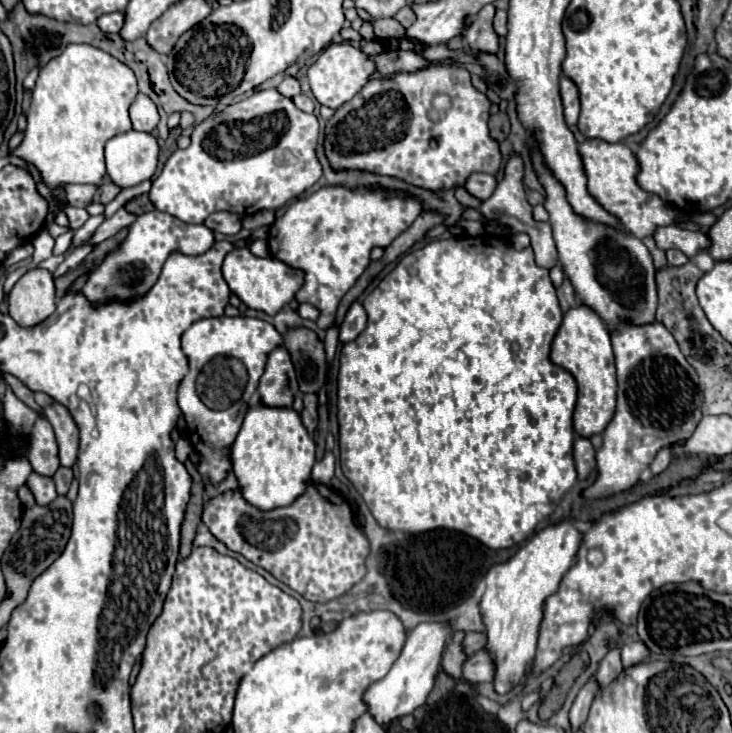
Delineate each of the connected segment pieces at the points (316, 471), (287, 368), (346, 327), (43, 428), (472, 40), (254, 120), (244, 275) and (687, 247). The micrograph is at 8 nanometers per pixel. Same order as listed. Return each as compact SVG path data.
M326 451L323 459L316 462L312 469L311 478L316 483L328 485L335 474L335 457L332 452Z
M284 345L276 347L266 361L266 371L258 385L260 401L270 407L290 407L298 393L292 357Z
M354 301L340 325L340 341L342 343L354 341L364 329L366 329L366 311L358 301Z
M38 419L32 433L30 433L30 465L34 473L44 477L54 477L58 463L58 445L54 439L54 429L46 419Z
M494 5L482 7L472 19L472 25L464 31L464 41L472 51L482 51L482 53L498 53L498 35L492 29L492 19L494 19Z
M264 89L264 91L256 91L252 97L244 99L244 101L238 101L230 107L226 107L224 111L220 113L212 113L210 117L206 117L202 123L198 123L190 135L192 143L186 147L186 149L176 149L170 159L166 161L162 173L158 179L154 179L152 183L152 189L150 189L150 199L152 203L156 205L158 211L164 211L164 213L170 213L178 219L182 219L184 223L202 223L208 215L216 213L216 211L230 211L230 213L236 213L240 217L246 217L246 215L252 215L256 211L262 211L262 209L270 209L270 211L276 211L280 207L284 207L288 201L296 199L298 195L302 195L304 191L308 191L320 177L322 177L322 165L318 161L318 155L316 155L316 145L318 145L318 133L320 133L320 125L318 125L318 119L316 115L310 115L310 113L304 113L300 111L292 99L280 95L276 89Z
M236 247L232 253L226 255L222 273L232 293L236 293L250 309L264 311L268 315L276 315L286 303L290 303L304 283L304 271L294 269L274 257L256 257L250 253L248 247Z
M660 227L654 233L654 239L658 243L660 249L680 249L686 257L694 257L702 251L706 251L712 241L708 237L708 233L700 233L700 231L688 231L682 227Z

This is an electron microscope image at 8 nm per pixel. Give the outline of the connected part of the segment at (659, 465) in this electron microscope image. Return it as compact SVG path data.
M666 447L666 449L662 449L662 451L656 455L654 463L650 465L652 475L660 475L660 473L670 465L670 461L672 461L672 453L670 453L670 447Z

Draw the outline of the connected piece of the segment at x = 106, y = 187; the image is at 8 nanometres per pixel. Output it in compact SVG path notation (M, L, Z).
M112 182L103 184L94 195L93 202L98 202L103 205L108 204L119 194L121 190L122 188Z

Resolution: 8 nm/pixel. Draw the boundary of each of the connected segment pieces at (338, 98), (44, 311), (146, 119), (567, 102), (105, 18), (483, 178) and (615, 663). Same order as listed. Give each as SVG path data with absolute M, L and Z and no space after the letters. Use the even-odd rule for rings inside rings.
M330 43L320 53L318 61L308 67L308 81L320 105L338 109L342 103L350 101L370 81L374 73L376 73L376 63L366 53L362 53L362 49L350 43Z
M40 267L26 271L14 285L8 305L10 317L22 327L32 327L50 317L56 309L52 273Z
M138 93L136 101L130 107L130 119L132 119L132 127L136 131L146 131L146 133L156 129L160 123L156 105L150 99L146 99L146 95L142 95L142 93Z
M568 77L560 79L560 95L562 95L566 123L572 127L578 123L578 115L580 115L580 93L572 79L568 79Z
M108 13L108 15L102 15L96 23L104 33L118 33L122 29L124 15L122 13Z
M472 173L464 183L464 189L482 201L492 195L494 187L496 187L496 179L494 175L488 175L488 173Z
M612 647L606 657L600 661L598 665L598 671L596 671L596 679L600 683L600 687L606 687L610 685L622 671L622 661L620 661L620 649L618 647Z

